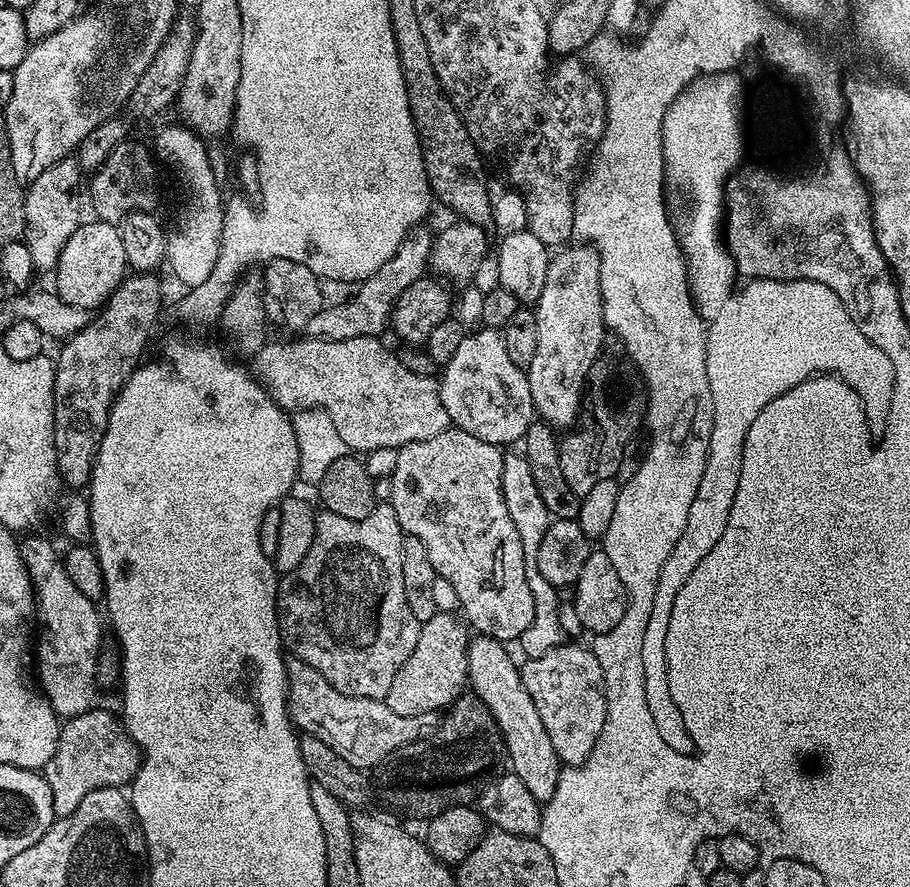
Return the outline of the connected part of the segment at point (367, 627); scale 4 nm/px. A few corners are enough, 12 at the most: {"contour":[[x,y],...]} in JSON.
{"contour":[[391,503],[317,511],[279,581],[280,639],[383,700],[422,621]]}

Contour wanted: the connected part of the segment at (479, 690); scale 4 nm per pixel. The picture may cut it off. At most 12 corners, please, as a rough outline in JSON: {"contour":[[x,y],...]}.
{"contour":[[499,640],[468,645],[468,684],[498,722],[511,775],[536,800],[558,786],[534,698]]}

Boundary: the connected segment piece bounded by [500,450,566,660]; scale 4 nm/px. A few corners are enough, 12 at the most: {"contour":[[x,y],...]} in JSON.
{"contour":[[505,451],[506,510],[522,538],[534,622],[518,641],[527,659],[566,640],[558,589],[538,570],[550,517],[523,451]]}

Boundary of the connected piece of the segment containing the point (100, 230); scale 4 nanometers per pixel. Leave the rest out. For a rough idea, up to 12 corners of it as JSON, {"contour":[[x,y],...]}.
{"contour":[[83,221],[59,254],[54,290],[98,310],[124,280],[119,227]]}

